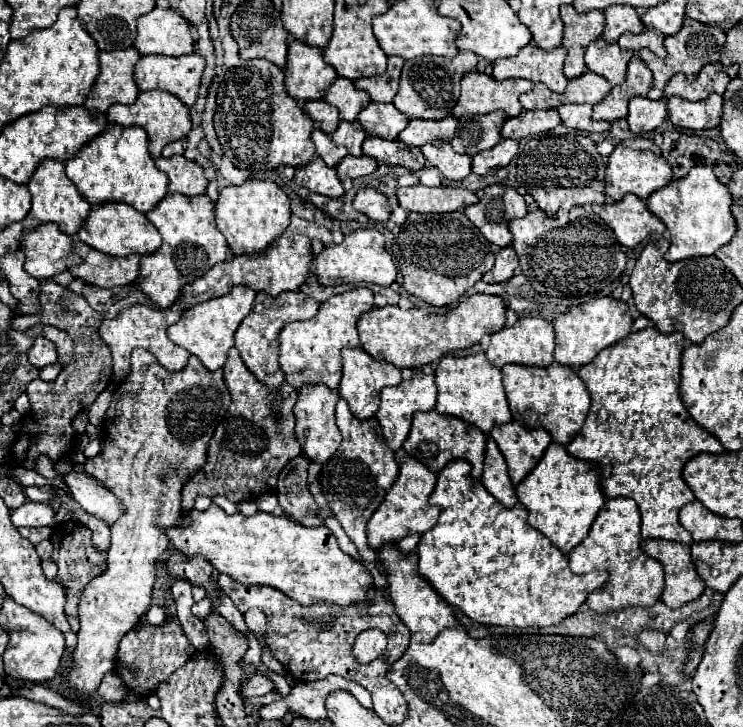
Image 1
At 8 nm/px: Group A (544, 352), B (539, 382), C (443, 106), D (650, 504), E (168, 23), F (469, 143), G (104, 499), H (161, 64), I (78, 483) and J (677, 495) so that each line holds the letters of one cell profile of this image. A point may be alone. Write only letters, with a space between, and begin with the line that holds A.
A
B
C
D J
E
F
G I
H

